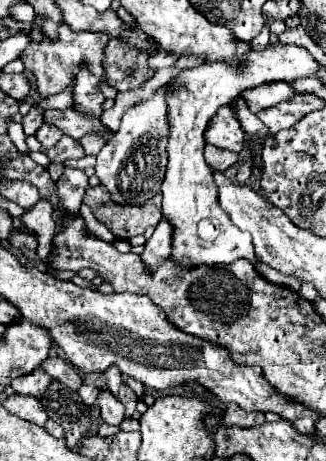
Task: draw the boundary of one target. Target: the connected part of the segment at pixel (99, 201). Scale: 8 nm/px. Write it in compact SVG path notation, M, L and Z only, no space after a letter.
M100 184L96 188L88 186L82 204L92 208L92 214L102 222L116 238L132 238L144 234L148 226L156 226L162 220L160 212L162 196L156 194L146 202L146 206L118 206L112 202L108 190Z

